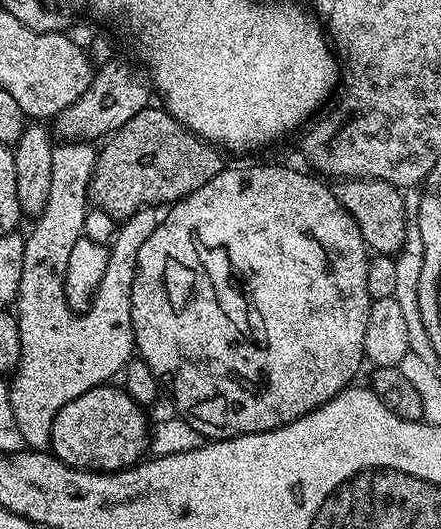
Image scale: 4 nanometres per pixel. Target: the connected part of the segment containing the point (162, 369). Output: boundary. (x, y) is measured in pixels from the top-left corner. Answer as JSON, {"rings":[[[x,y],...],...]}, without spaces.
{"rings":[[[246,166],[243,170],[224,168],[212,176],[208,184],[173,203],[166,210],[166,219],[160,228],[144,240],[144,248],[140,248],[138,253],[130,297],[134,345],[159,383],[170,385],[174,406],[178,409],[175,411],[185,422],[192,424],[203,439],[235,438],[241,434],[259,434],[287,426],[292,420],[320,408],[351,385],[364,363],[364,331],[368,329],[372,301],[368,296],[368,247],[356,220],[352,220],[340,200],[336,200],[333,189],[321,177],[303,170],[293,170],[290,166]]]}

